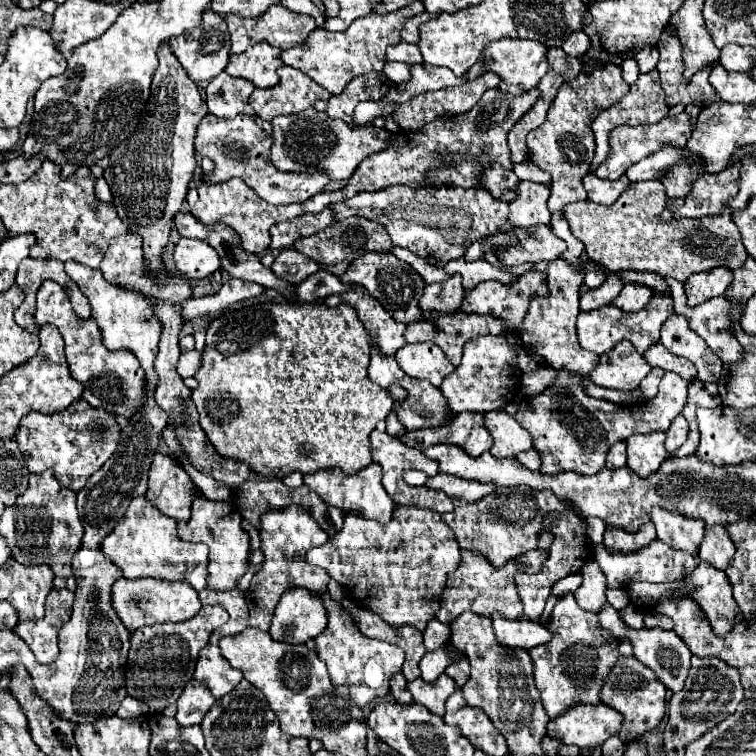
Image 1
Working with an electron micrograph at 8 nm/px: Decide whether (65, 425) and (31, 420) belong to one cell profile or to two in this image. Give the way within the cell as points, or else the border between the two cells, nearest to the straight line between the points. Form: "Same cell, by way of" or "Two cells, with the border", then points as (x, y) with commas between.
Same cell, by way of (46, 431)

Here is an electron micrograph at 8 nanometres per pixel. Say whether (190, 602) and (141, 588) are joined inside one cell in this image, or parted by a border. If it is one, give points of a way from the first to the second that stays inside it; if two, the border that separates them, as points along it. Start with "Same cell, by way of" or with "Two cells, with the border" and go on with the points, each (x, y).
Same cell, by way of (166, 592)

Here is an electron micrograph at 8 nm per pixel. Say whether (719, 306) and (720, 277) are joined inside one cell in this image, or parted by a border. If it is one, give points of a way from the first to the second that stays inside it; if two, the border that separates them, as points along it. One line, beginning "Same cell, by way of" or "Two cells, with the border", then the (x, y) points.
Two cells, with the border (683, 284), (687, 304), (691, 308), (701, 305), (704, 301), (712, 300), (714, 297), (717, 297), (718, 295), (725, 294)

